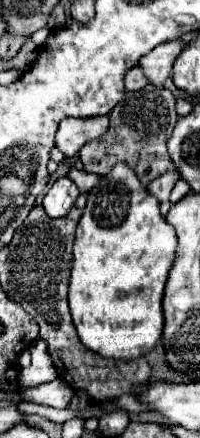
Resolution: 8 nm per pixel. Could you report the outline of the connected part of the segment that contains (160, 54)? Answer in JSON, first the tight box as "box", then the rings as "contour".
{"box":[137,42,183,86],"contour":[[[181,42],[161,44],[161,46],[153,48],[149,54],[145,54],[137,66],[141,70],[145,70],[145,78],[149,78],[151,84],[163,86],[163,82],[171,76],[171,66],[181,50],[183,50]]]}

